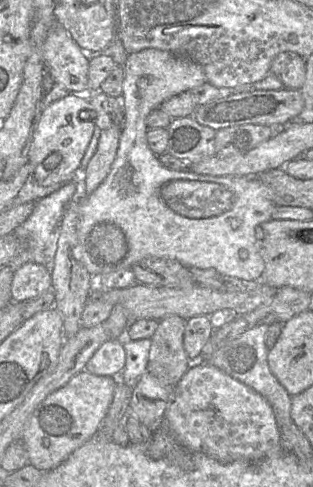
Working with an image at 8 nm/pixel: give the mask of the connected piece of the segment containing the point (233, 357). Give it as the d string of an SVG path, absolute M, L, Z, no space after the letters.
M260 324L247 329L237 338L218 348L206 359L206 363L219 368L232 378L242 382L262 395L271 405L281 431L281 427L283 428L293 422L291 417L291 403L293 396L287 392L269 369L267 361L269 350L265 344L265 335L268 326L269 325L267 324Z

